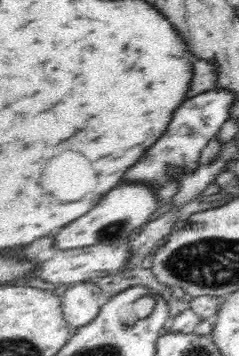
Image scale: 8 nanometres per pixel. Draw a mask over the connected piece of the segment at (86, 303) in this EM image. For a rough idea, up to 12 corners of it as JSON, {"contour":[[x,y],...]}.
{"contour":[[94,283],[67,286],[65,319],[87,326],[109,300]]}

